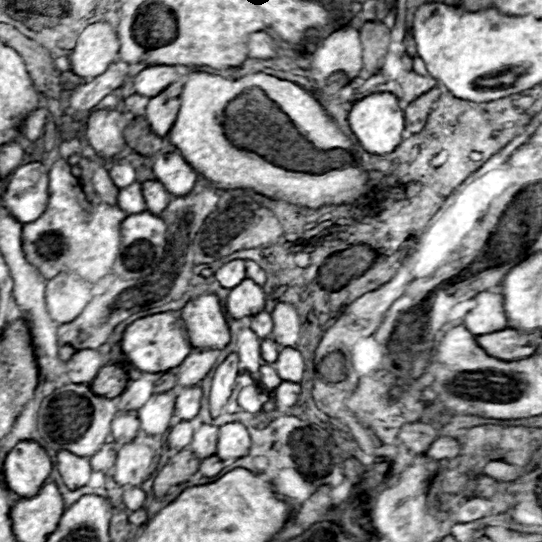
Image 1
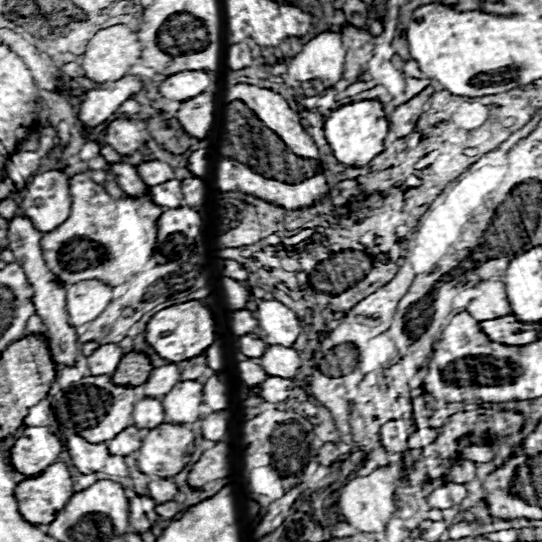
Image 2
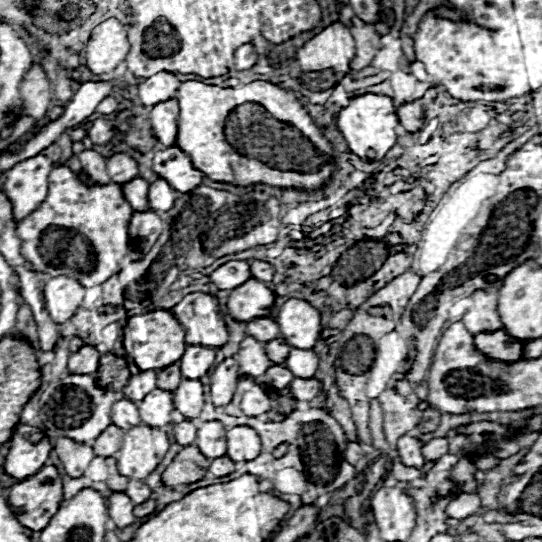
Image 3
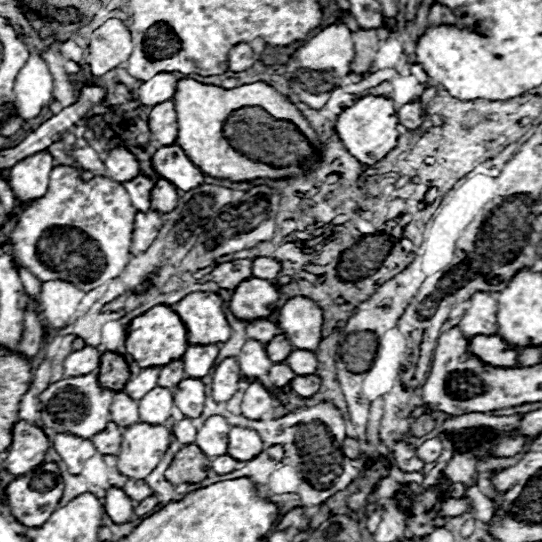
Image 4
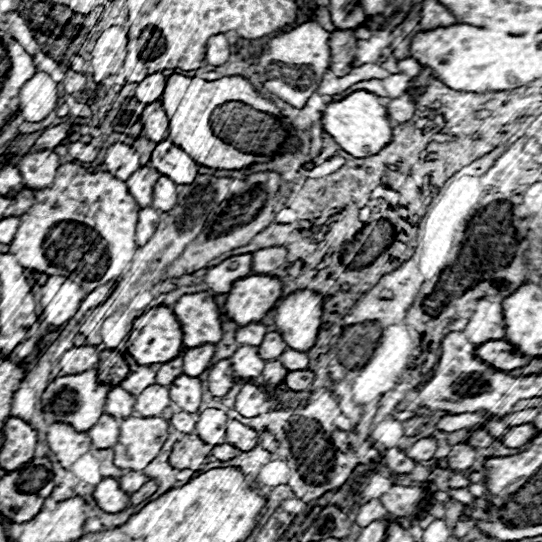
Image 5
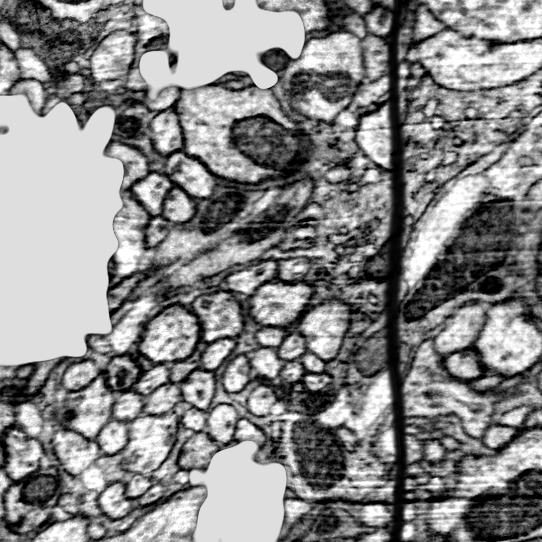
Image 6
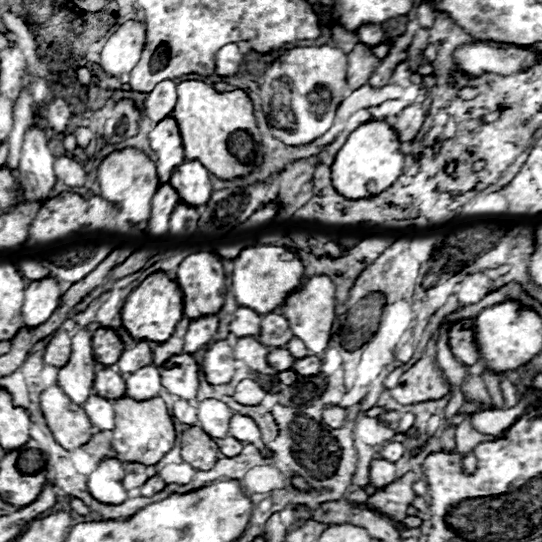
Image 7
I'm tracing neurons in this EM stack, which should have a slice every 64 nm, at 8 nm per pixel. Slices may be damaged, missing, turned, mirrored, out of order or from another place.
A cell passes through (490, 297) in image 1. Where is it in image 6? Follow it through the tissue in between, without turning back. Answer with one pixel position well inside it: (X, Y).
(463, 329)

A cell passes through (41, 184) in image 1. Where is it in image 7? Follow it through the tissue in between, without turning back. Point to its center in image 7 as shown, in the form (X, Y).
(37, 174)

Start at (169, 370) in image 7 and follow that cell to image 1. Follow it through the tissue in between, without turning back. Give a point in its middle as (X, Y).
(187, 403)

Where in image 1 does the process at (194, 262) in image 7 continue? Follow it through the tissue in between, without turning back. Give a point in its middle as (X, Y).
(204, 325)

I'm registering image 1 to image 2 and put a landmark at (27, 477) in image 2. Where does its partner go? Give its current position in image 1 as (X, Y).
(21, 496)

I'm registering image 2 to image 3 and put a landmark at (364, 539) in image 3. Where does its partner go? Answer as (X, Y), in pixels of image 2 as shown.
(331, 532)

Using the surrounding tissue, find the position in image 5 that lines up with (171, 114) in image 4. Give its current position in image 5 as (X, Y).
(163, 111)

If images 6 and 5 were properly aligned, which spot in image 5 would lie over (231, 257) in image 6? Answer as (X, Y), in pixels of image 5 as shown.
(212, 249)

